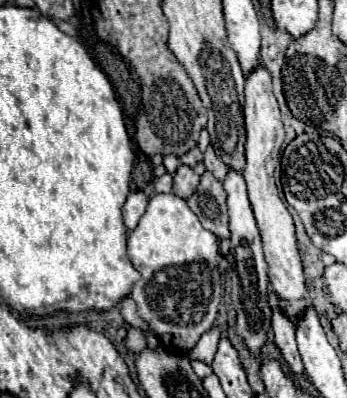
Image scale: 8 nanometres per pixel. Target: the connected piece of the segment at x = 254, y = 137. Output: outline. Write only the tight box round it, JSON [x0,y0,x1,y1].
[244,63,308,323]

